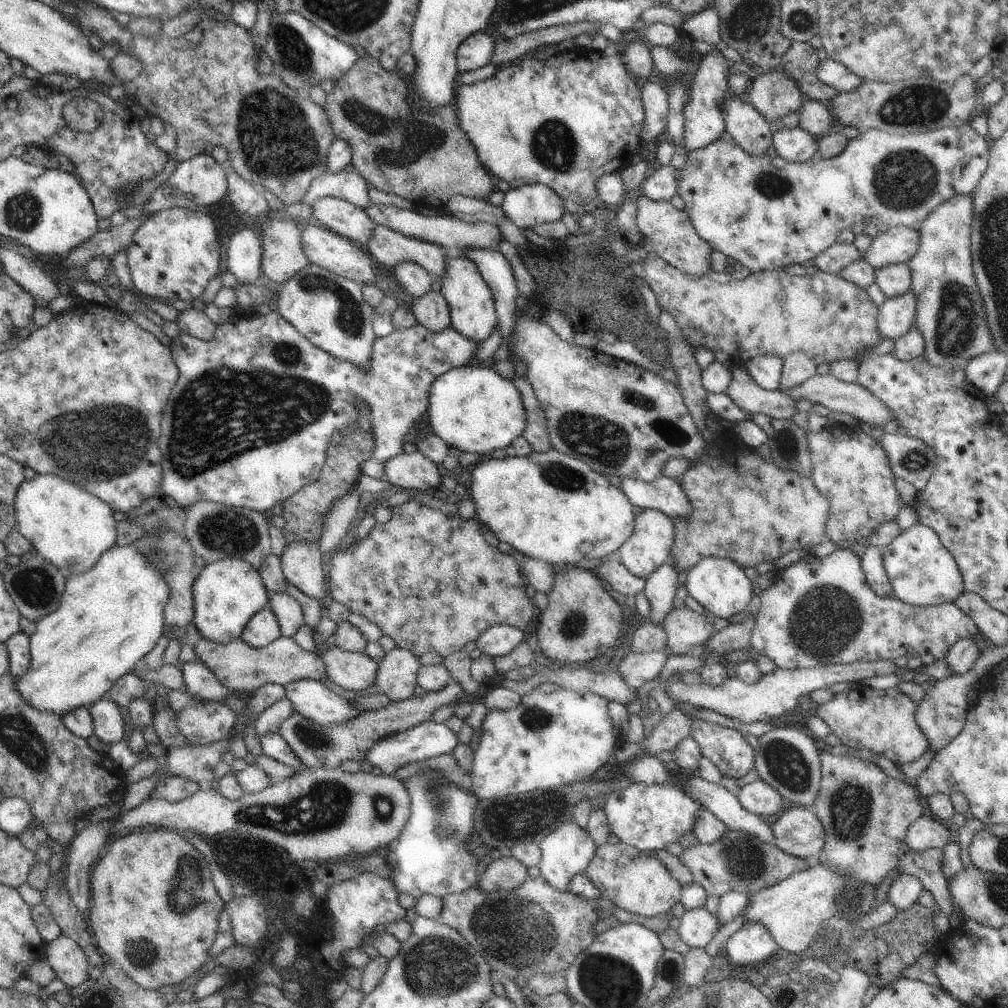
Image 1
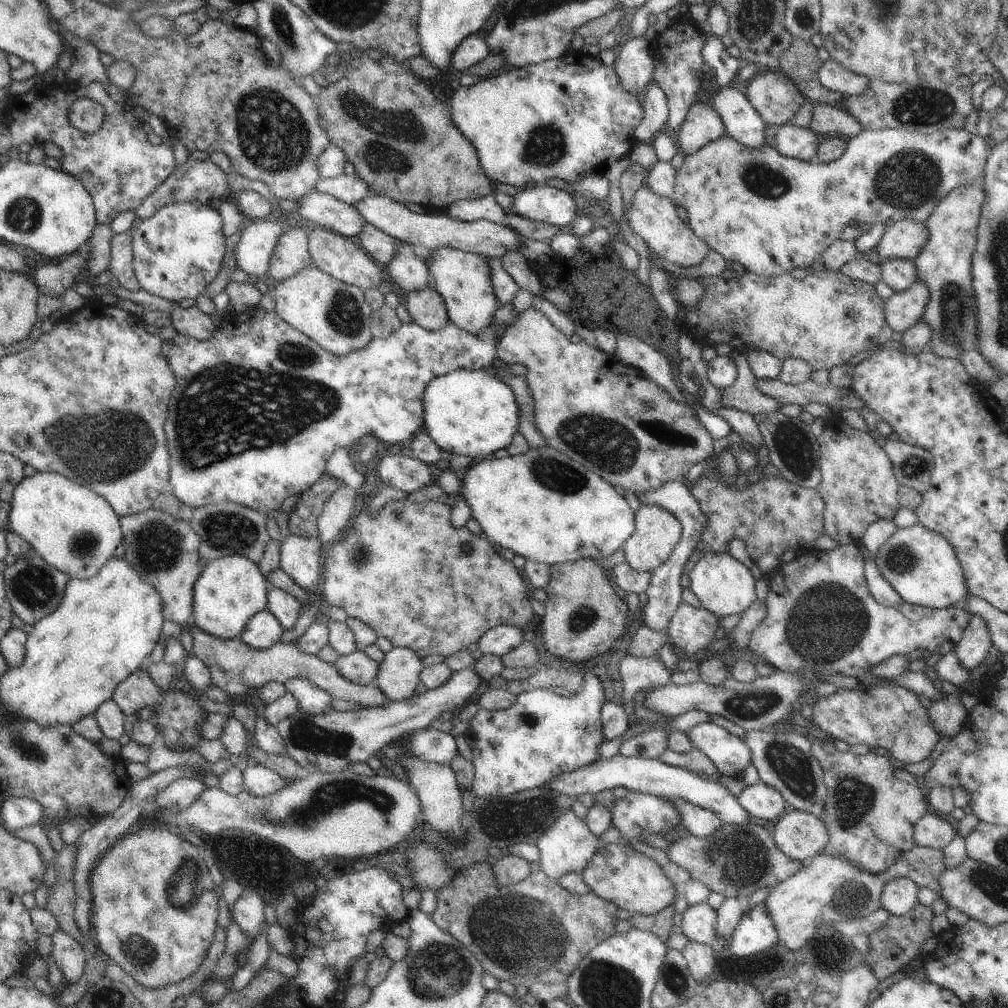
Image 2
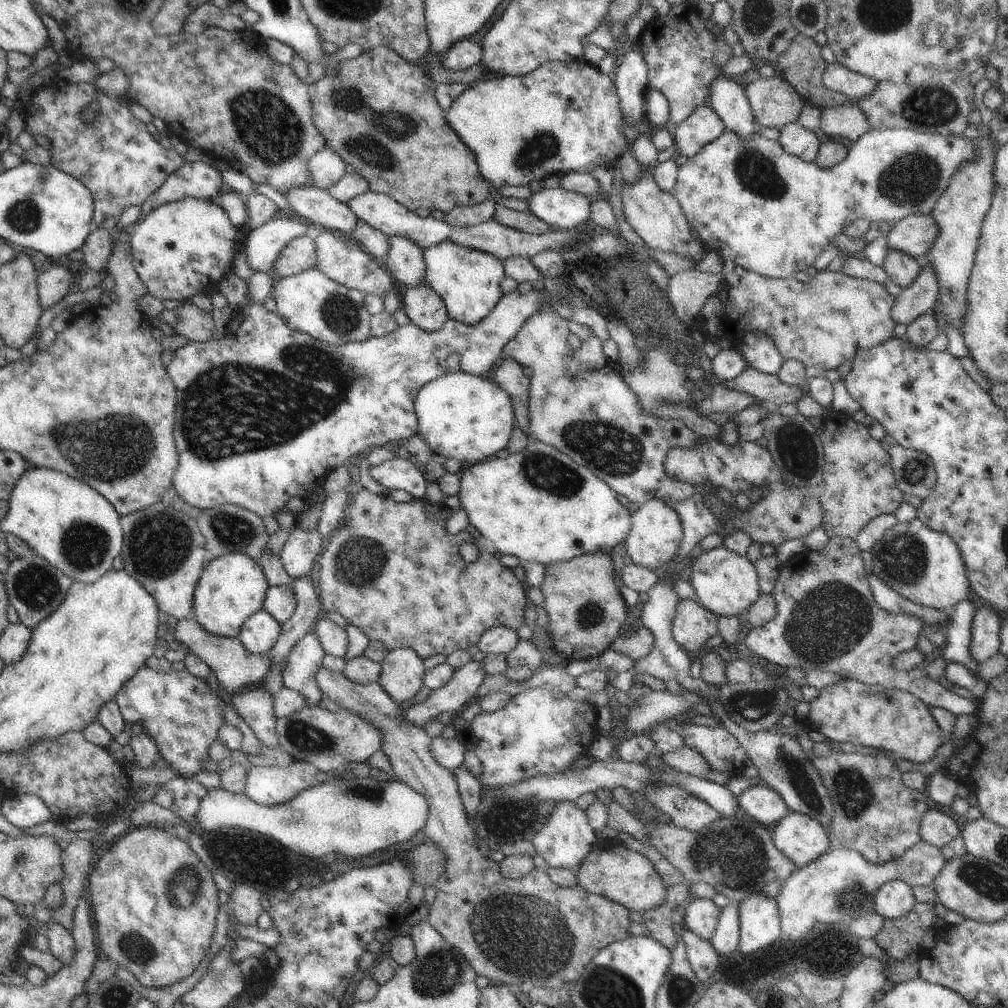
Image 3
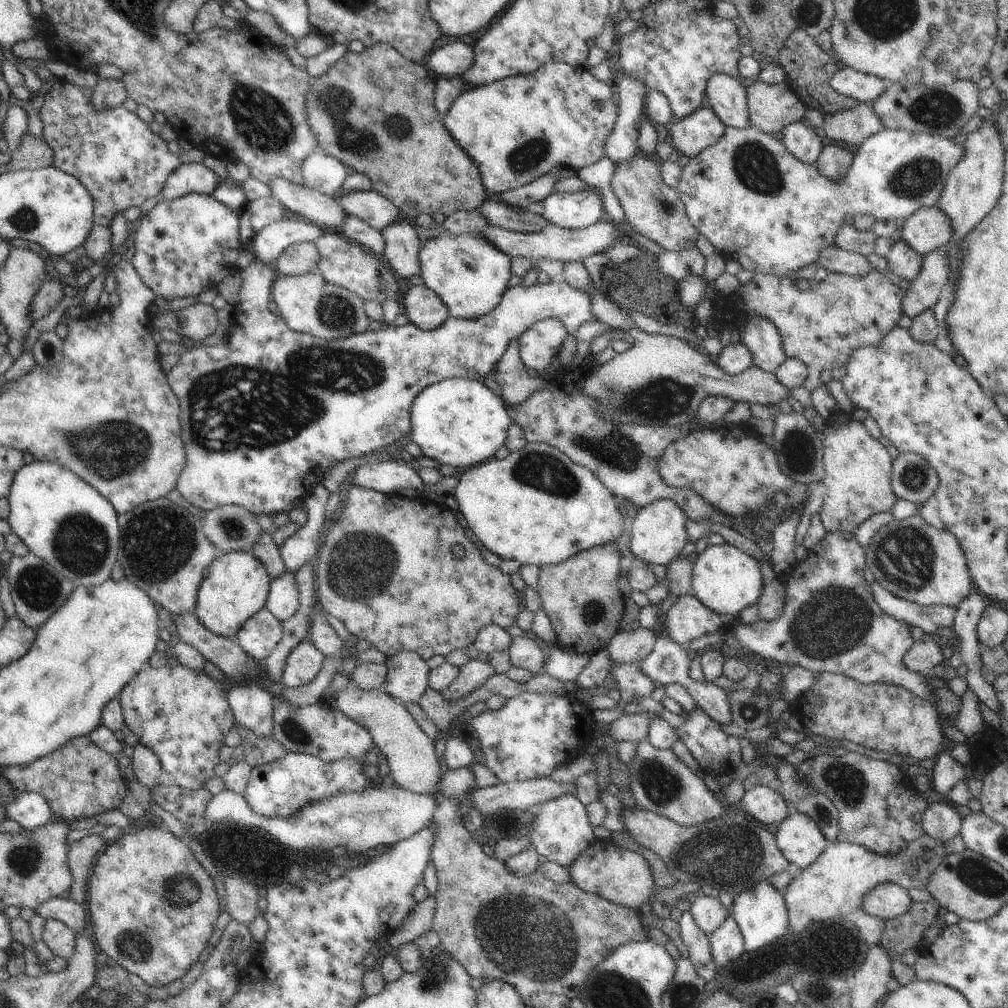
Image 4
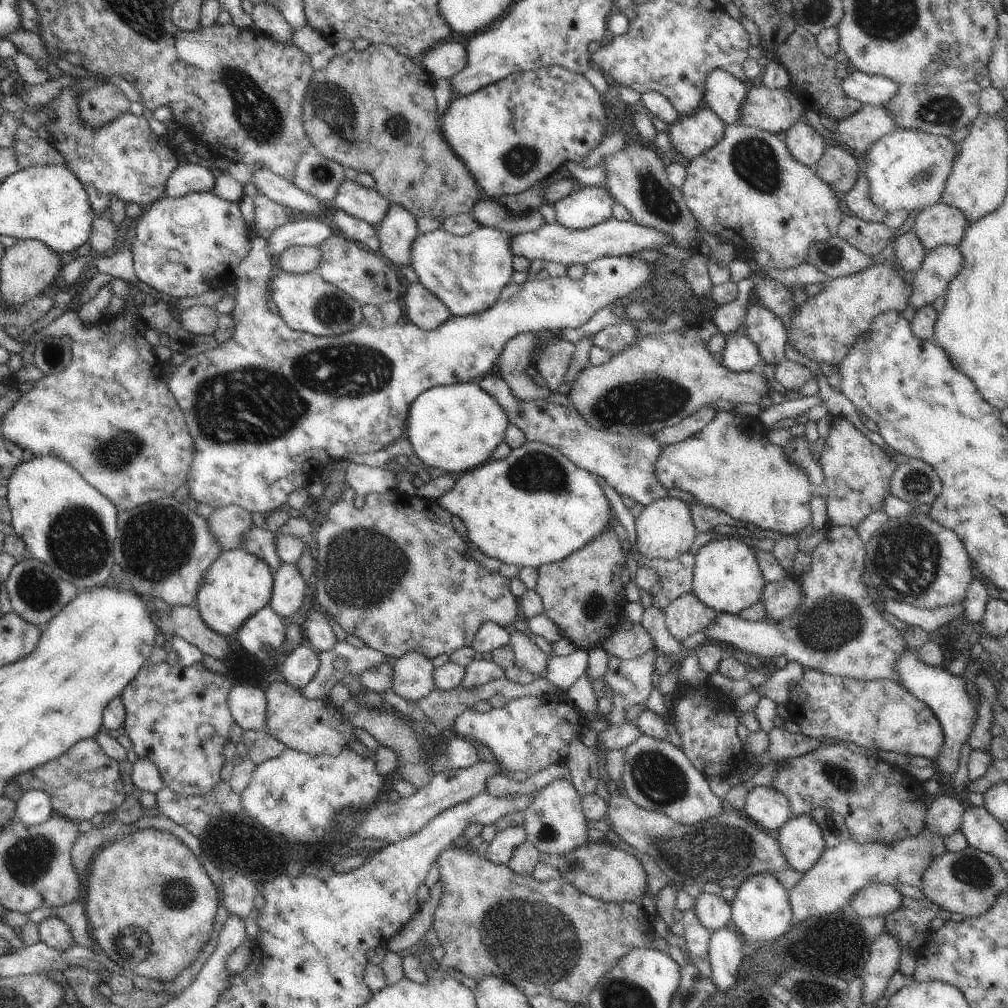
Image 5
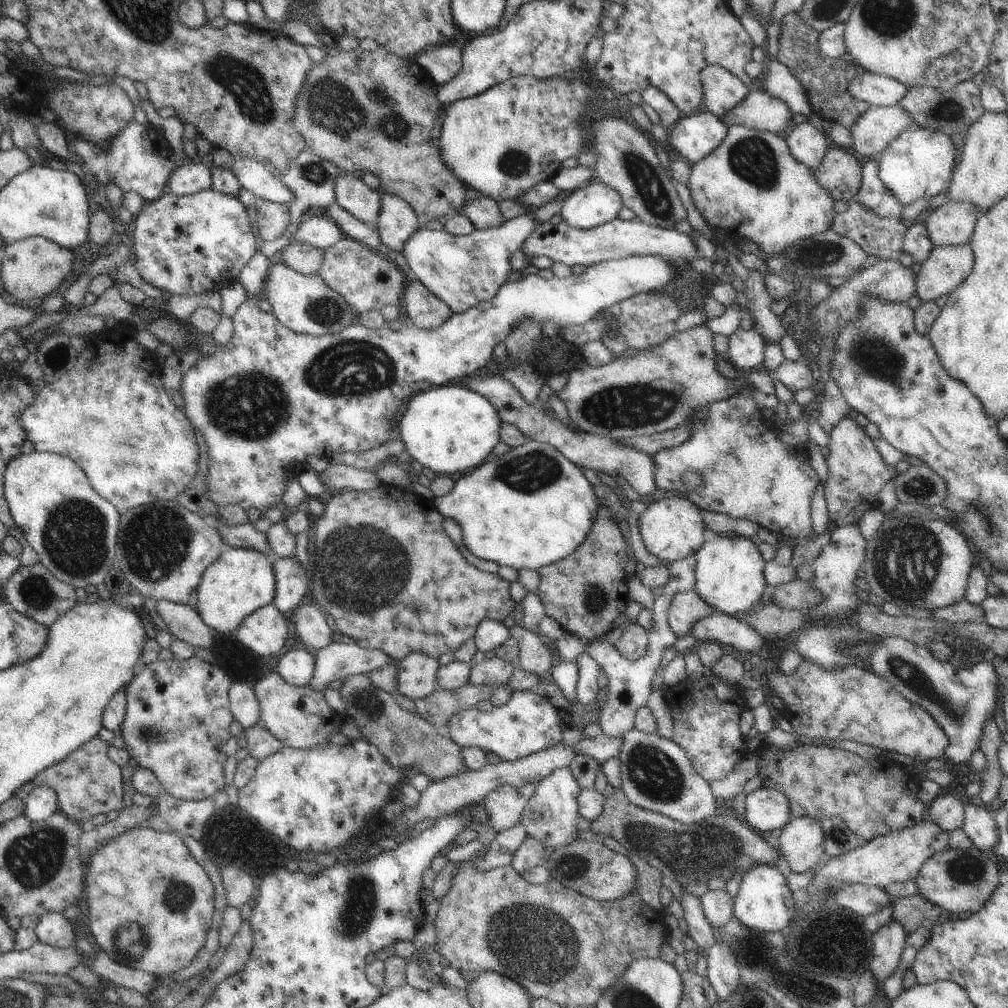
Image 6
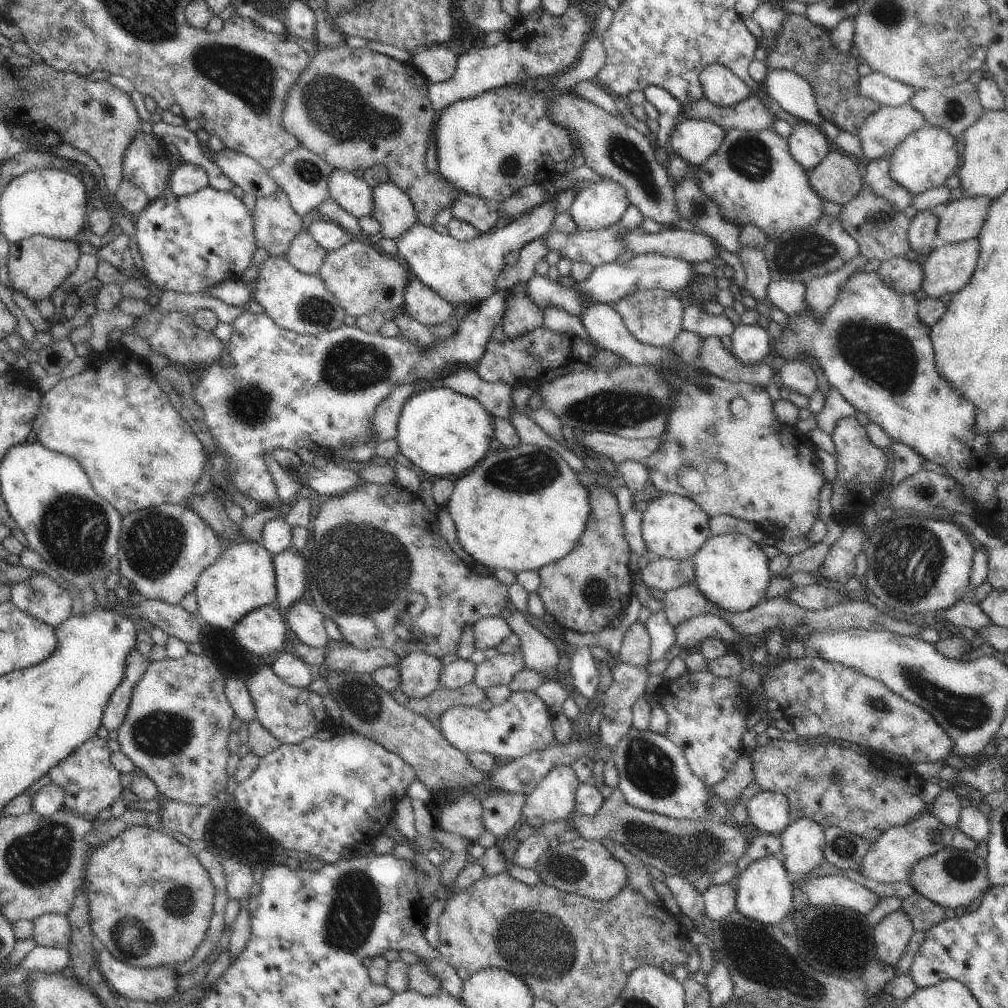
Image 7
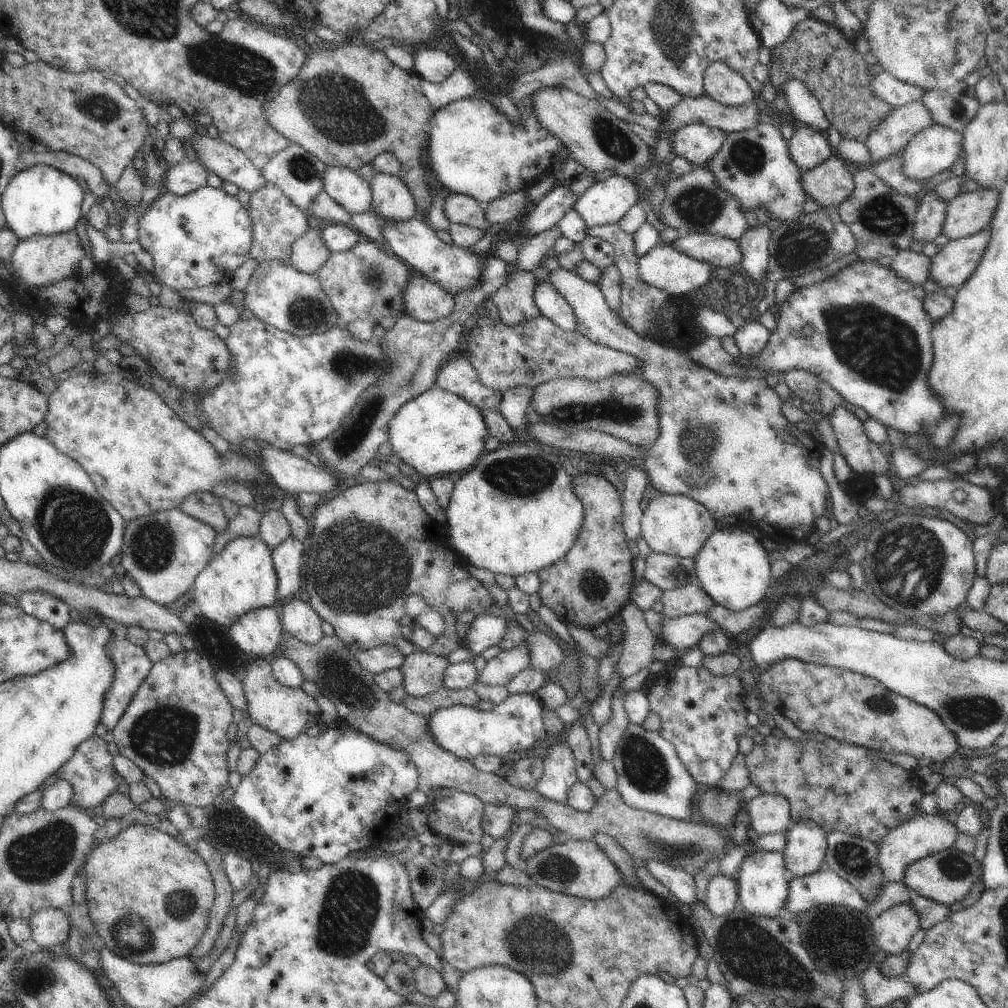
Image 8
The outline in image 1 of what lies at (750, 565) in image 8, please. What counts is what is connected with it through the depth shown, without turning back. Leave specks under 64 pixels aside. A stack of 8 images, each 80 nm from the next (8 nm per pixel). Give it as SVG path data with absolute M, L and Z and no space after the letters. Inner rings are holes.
M706 557L687 574L685 586L688 594L705 608L712 619L728 619L739 612L746 612L746 606L752 600L752 581L737 562L722 557Z

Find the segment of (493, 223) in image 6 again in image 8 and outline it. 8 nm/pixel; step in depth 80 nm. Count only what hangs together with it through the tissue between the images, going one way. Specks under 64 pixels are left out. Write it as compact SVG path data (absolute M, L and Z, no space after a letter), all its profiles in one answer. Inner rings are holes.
M444 194L444 216L450 224L468 225L469 227L488 229L491 224L484 214L484 205L465 194Z

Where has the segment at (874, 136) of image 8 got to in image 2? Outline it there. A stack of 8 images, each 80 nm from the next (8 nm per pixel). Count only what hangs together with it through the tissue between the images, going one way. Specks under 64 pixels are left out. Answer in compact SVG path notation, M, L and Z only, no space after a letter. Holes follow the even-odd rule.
M821 103L814 108L810 129L816 134L851 139L863 131L860 121L842 107Z

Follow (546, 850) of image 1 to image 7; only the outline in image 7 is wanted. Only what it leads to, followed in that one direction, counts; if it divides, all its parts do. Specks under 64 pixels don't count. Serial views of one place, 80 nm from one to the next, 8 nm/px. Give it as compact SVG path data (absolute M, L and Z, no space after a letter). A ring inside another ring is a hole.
M571 765L552 767L552 770L549 770L549 773L537 784L534 792L527 795L521 818L524 818L525 824L530 824L535 829L548 820L569 820L571 812L575 810L575 790L580 783Z

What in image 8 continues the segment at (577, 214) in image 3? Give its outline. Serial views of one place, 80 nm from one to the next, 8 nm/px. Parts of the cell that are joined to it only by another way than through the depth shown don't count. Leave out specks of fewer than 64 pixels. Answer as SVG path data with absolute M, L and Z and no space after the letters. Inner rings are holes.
M614 175L594 183L578 199L574 209L588 228L617 223L637 203L637 186L625 176Z

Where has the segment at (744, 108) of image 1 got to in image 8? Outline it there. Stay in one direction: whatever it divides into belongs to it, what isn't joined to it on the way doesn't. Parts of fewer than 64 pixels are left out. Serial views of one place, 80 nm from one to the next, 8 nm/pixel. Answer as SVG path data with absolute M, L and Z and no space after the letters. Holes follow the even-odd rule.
M722 61L713 62L704 71L703 90L716 102L731 107L752 103L755 97L748 81Z

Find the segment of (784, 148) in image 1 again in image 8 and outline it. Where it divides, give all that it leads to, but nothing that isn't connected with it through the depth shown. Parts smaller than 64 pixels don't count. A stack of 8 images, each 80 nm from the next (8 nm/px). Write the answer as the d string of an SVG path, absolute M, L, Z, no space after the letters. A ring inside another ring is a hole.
M795 124L788 144L790 156L802 172L812 170L835 154L826 134L810 125Z

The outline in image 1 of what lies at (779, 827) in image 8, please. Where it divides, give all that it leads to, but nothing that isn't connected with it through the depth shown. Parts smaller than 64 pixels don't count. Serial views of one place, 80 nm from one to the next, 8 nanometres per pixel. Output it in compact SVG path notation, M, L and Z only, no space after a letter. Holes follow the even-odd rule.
M762 779L742 787L737 799L740 804L751 813L758 816L780 815L784 808L783 796Z

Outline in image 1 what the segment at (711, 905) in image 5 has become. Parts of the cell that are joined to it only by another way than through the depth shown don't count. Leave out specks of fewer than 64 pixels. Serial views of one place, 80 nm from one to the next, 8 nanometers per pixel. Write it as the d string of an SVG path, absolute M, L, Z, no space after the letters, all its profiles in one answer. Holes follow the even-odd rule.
M701 906L683 914L678 931L681 940L688 946L705 948L718 929L717 916L712 915L706 906Z

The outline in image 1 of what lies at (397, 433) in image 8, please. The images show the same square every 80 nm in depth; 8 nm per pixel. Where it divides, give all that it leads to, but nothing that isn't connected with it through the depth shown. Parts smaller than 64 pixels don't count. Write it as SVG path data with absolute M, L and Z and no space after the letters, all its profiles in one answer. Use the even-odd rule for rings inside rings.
M480 364L454 367L434 380L429 390L426 418L432 432L450 448L478 452L483 458L518 438L527 421L517 386L497 374L494 367Z

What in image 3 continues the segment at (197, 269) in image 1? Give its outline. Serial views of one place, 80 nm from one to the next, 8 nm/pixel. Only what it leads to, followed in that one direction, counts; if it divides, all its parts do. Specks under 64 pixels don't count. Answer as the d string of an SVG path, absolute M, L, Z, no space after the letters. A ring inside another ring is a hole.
M184 197L179 201L167 202L142 218L135 232L129 237L134 270L149 293L161 301L187 300L196 294L211 294L222 278L233 270L239 231L224 209L212 200Z

